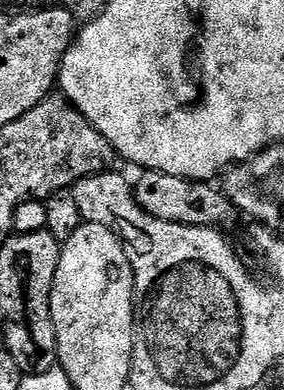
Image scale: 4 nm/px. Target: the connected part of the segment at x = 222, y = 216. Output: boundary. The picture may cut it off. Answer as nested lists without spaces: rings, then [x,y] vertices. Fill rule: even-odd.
[[[143,170],[139,175],[142,176],[138,183],[136,179],[133,184],[134,198],[142,206],[144,213],[169,223],[183,223],[189,227],[227,229],[226,227],[233,225],[236,208],[221,186],[210,181],[176,177],[163,171]]]

